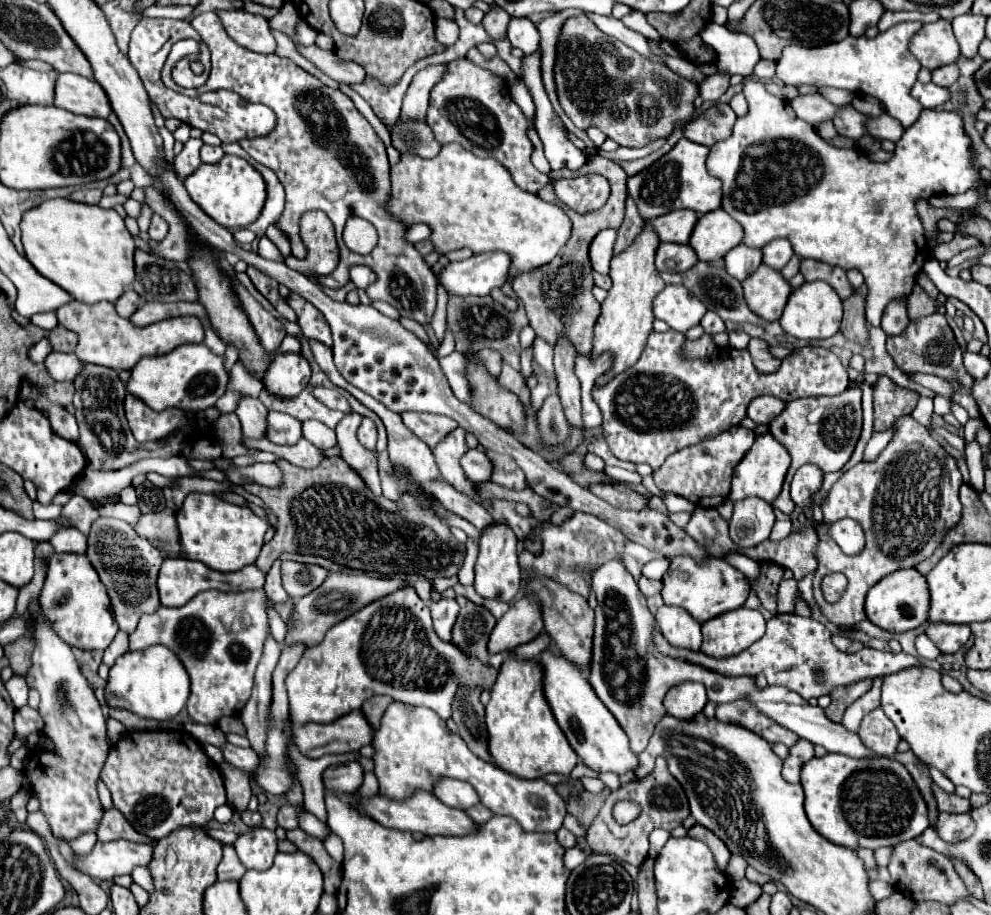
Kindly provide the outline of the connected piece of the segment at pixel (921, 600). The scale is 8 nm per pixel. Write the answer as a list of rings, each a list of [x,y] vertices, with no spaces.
[[[903,569],[895,571],[883,581],[879,581],[865,599],[865,615],[867,619],[891,633],[903,633],[909,629],[915,629],[927,621],[927,611],[929,611],[929,589],[925,583],[925,577],[919,575],[915,569]]]

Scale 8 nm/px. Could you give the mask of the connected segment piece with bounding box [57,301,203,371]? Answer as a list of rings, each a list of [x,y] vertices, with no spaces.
[[[71,301],[57,309],[57,319],[59,319],[59,325],[63,325],[79,335],[75,355],[81,361],[105,365],[105,367],[119,369],[119,371],[123,371],[123,369],[131,371],[141,357],[163,355],[163,353],[173,351],[177,345],[203,341],[203,323],[197,317],[175,317],[175,319],[165,319],[165,321],[153,323],[149,327],[137,327],[137,325],[133,325],[131,319],[119,317],[115,313],[115,305],[109,301],[101,301],[101,303],[93,303],[93,305]]]

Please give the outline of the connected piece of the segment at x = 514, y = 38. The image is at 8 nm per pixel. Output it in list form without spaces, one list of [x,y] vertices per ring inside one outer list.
[[[515,17],[509,23],[507,37],[509,37],[511,45],[523,49],[525,55],[533,53],[539,47],[539,31],[537,31],[537,25],[531,19],[527,19],[527,17]]]

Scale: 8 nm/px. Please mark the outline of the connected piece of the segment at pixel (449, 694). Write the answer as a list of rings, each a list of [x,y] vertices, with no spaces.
[[[405,587],[395,591],[393,595],[373,601],[363,611],[343,619],[335,627],[331,627],[325,635],[325,641],[305,649],[297,667],[287,675],[285,685],[289,693],[289,717],[293,725],[305,723],[331,723],[363,705],[365,699],[373,695],[389,695],[395,701],[407,705],[423,705],[433,709],[441,719],[451,717],[451,705],[457,697],[457,689],[475,687],[481,691],[489,691],[497,679],[497,669],[489,663],[479,661],[475,655],[459,649],[449,641],[439,639],[433,629],[429,607],[419,599],[413,587]]]

